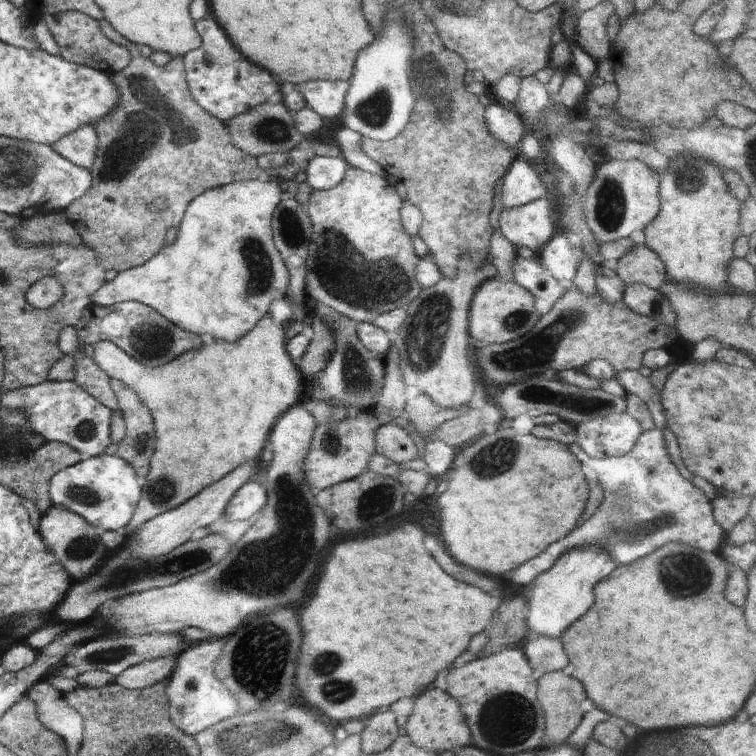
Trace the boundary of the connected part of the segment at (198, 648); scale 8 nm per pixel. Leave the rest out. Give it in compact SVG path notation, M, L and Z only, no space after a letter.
M218 638L208 640L204 644L196 644L194 648L177 656L178 662L169 679L166 680L165 689L168 700L170 700L170 720L186 734L194 736L194 734L202 732L204 728L210 728L212 724L216 724L224 718L230 718L238 710L236 700L230 696L230 692L226 688L220 686L220 680L216 680L216 676L214 676L212 664L220 650L222 650L222 646L220 646Z

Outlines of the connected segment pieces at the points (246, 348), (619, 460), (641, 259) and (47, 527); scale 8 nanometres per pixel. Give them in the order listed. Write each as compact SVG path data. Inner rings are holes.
M266 314L254 330L242 335L237 341L214 340L212 346L206 344L198 350L186 352L158 368L150 368L143 362L132 359L112 341L100 341L93 346L92 357L96 364L110 379L126 384L136 393L142 404L146 404L154 418L158 438L150 462L150 472L145 476L146 484L141 488L140 500L134 508L130 522L124 528L127 535L140 530L140 527L151 518L190 500L202 488L220 480L222 476L226 476L226 472L232 472L244 460L252 460L262 452L270 428L274 428L280 414L294 406L300 396L300 376L284 348L288 339L287 326L288 324L284 323L278 326L270 318L270 314Z
M660 429L644 431L634 448L622 456L592 459L592 468L604 491L598 510L566 538L550 544L540 556L514 570L508 577L516 586L531 586L541 572L554 566L558 556L573 548L598 547L599 552L606 551L618 564L638 560L652 552L656 544L660 546L668 540L682 540L706 552L719 552L726 534L714 520L712 503L690 479L678 472Z
M645 244L635 245L617 262L615 271L628 285L642 283L658 290L664 284L664 264L658 254Z
M52 505L41 516L39 526L38 531L50 548L50 552L68 571L74 581L85 579L88 575L91 575L109 555L109 551L100 537L103 531L60 505Z

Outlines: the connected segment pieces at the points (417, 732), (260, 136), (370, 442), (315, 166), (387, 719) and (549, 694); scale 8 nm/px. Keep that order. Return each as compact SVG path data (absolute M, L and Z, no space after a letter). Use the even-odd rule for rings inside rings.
M428 690L424 692L414 706L412 716L406 724L407 737L420 748L427 751L444 752L444 750L458 750L473 744L471 730L460 706L455 698L450 698L446 692Z
M264 101L243 113L230 117L226 124L232 144L246 154L258 155L289 153L305 136L296 128L295 114L280 101L278 104Z
M368 412L350 414L342 422L317 423L310 449L303 460L305 483L317 492L360 476L375 452L375 432L375 417Z
M314 155L309 160L306 176L307 183L314 191L325 191L335 187L349 169L349 164L342 157Z
M390 710L374 714L359 735L363 753L371 755L385 751L399 735L394 714Z
M562 670L544 673L537 680L537 697L545 714L545 738L544 742L542 742L542 748L538 752L560 743L566 743L568 736L579 725L582 714L586 710L594 708L594 704L586 696L582 684L578 680L574 680L572 676L566 676Z

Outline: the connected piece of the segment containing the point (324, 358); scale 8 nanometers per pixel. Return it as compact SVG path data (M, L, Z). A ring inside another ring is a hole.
M314 320L314 338L306 350L306 354L302 356L300 364L296 366L302 374L306 376L314 376L318 372L322 372L330 360L330 354L334 350L334 340L332 334L328 332L328 328L324 326L321 320Z

